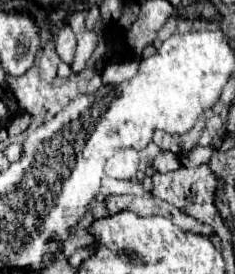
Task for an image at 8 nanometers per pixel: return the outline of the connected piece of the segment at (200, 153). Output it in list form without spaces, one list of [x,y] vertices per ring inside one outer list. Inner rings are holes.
[[[195,147],[193,151],[189,151],[189,153],[181,159],[181,163],[183,163],[185,167],[201,167],[203,163],[209,161],[211,153],[213,153],[213,147]]]

